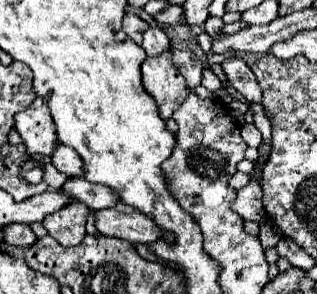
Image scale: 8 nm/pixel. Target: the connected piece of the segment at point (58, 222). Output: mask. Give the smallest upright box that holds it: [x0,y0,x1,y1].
[42,202,90,246]

